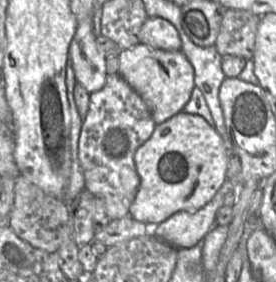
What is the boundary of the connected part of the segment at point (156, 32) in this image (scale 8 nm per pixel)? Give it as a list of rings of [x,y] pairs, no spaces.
[[[160,17],[147,18],[141,27],[139,40],[144,45],[165,51],[180,51],[182,48],[175,27]]]

